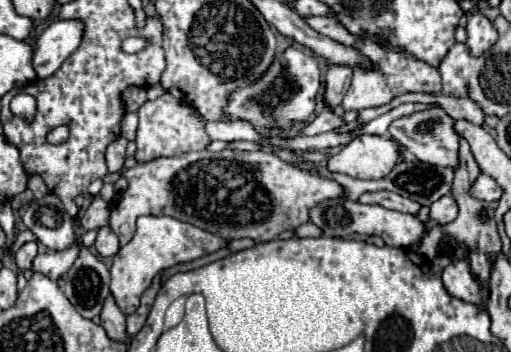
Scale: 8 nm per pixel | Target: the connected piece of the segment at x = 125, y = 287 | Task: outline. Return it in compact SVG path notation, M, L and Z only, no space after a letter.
M139 217L137 219L137 231L133 239L119 249L119 253L113 257L111 265L111 295L115 303L119 305L123 315L131 315L137 311L141 295L147 291L155 275L161 271L175 267L179 263L187 263L193 259L199 259L203 255L215 253L223 247L227 247L227 239L219 237L217 233L209 233L201 227L189 225L185 221L177 221L173 217Z

